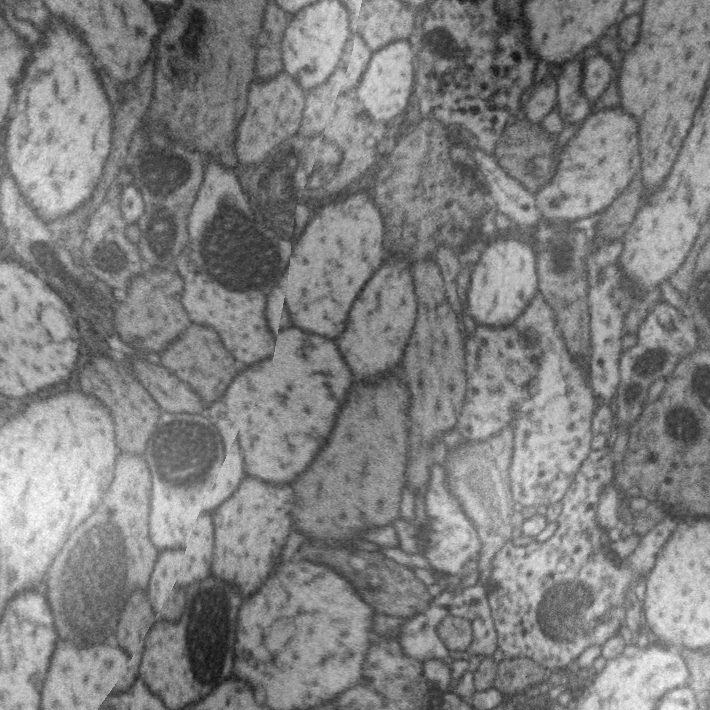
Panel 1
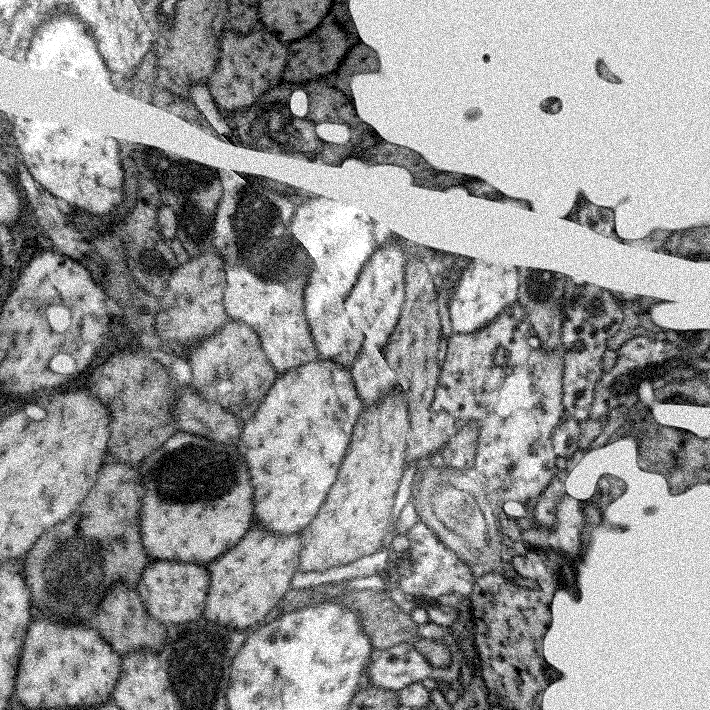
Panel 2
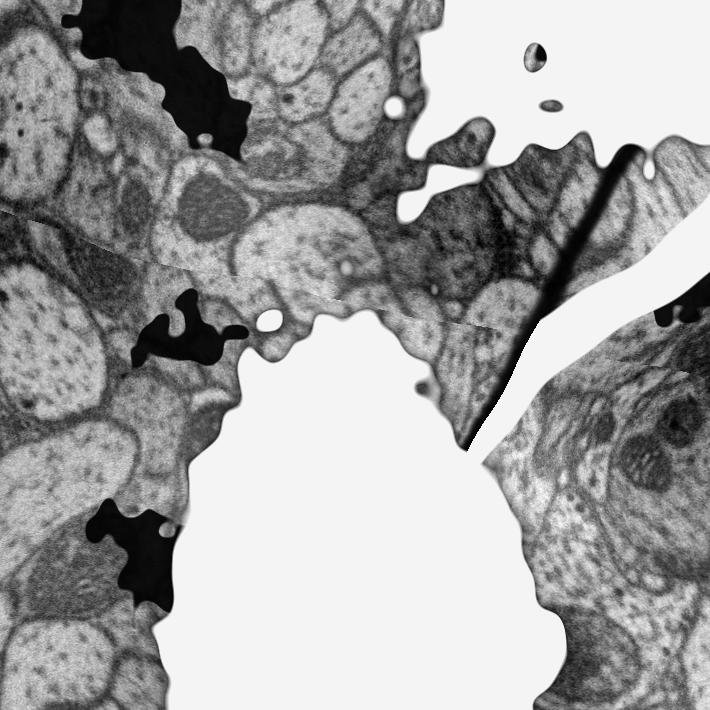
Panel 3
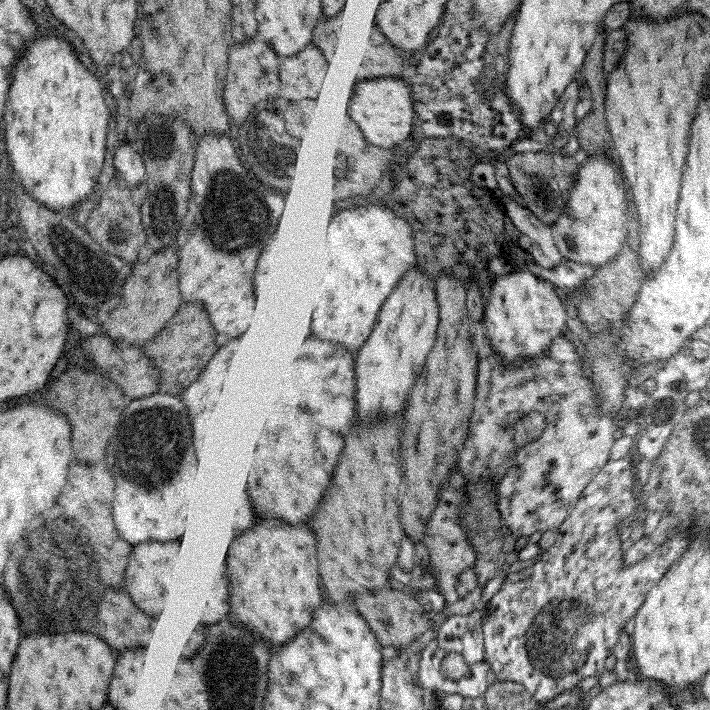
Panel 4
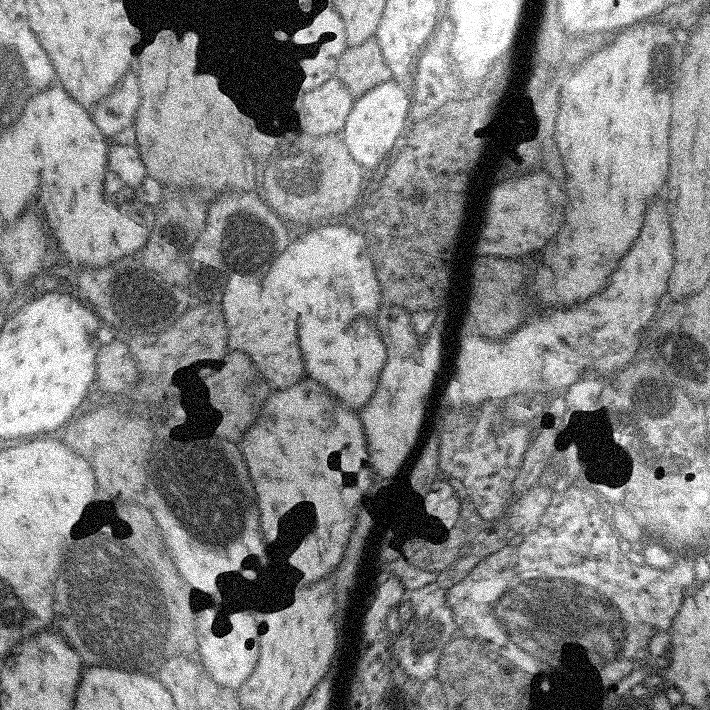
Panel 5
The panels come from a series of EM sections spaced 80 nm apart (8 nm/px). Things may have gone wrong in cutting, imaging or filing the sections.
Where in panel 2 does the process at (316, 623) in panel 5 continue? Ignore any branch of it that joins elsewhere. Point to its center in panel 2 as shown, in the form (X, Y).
(248, 580)

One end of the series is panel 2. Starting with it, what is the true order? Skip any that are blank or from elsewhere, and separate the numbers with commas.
2, 1, 4, 3, 5

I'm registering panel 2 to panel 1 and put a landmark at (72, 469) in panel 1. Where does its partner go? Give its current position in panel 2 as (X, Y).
(44, 482)

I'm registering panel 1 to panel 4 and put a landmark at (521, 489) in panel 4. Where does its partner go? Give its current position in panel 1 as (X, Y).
(519, 468)

